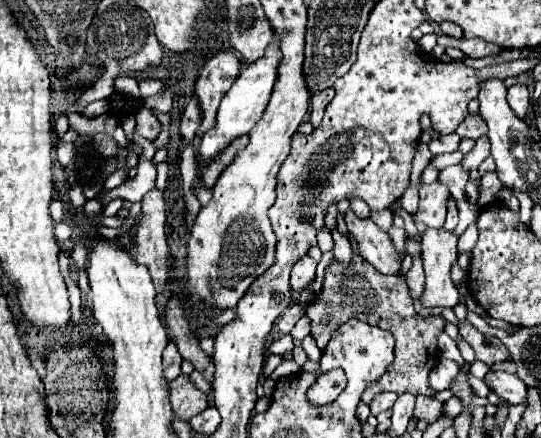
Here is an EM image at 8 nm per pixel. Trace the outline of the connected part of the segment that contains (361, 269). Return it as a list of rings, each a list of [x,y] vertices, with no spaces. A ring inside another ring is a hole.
[[[354,254],[350,266],[342,266],[336,260],[326,268],[324,278],[324,290],[320,296],[308,306],[306,316],[312,320],[312,338],[316,340],[318,348],[324,350],[334,330],[346,322],[348,318],[358,318],[368,324],[378,324],[384,330],[390,330],[396,338],[396,360],[390,366],[390,372],[386,372],[380,380],[376,380],[366,392],[362,394],[362,402],[370,404],[372,398],[384,390],[392,390],[398,394],[412,392],[412,394],[424,394],[432,396],[434,390],[428,384],[428,372],[438,362],[438,348],[436,340],[438,334],[444,332],[444,316],[420,316],[412,308],[412,296],[410,288],[404,280],[404,276],[394,274],[386,276],[378,272],[372,264],[366,264],[362,256]]]

